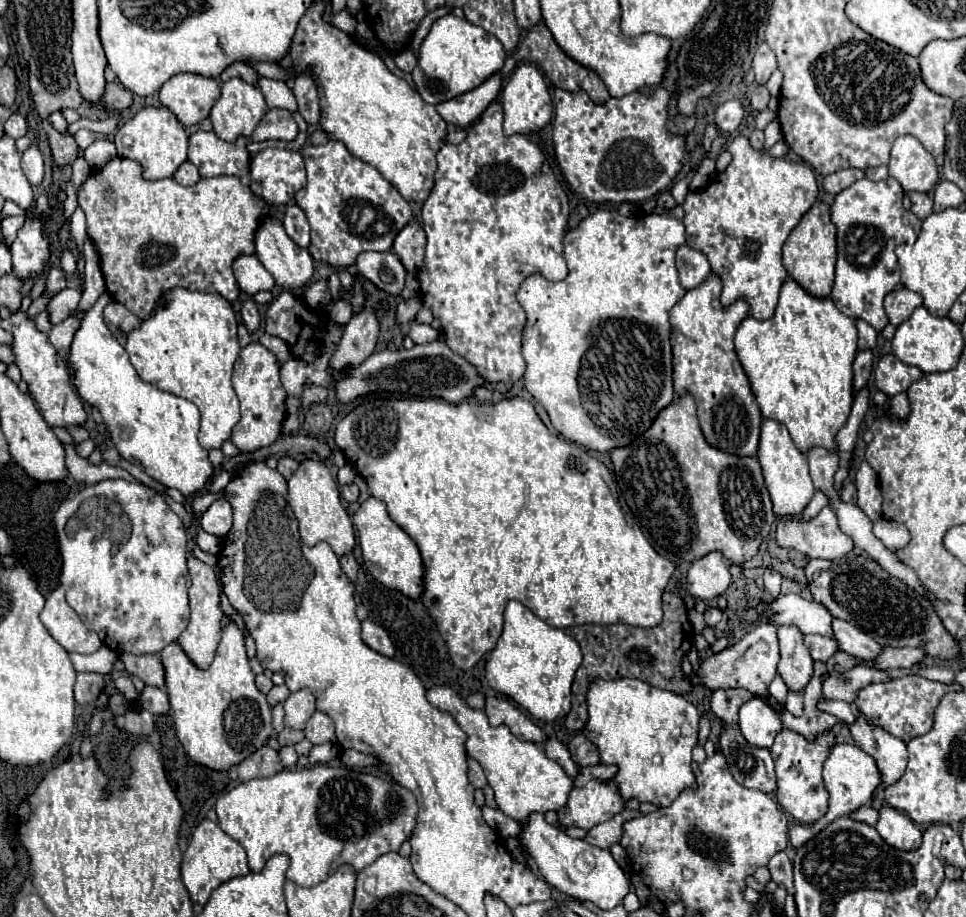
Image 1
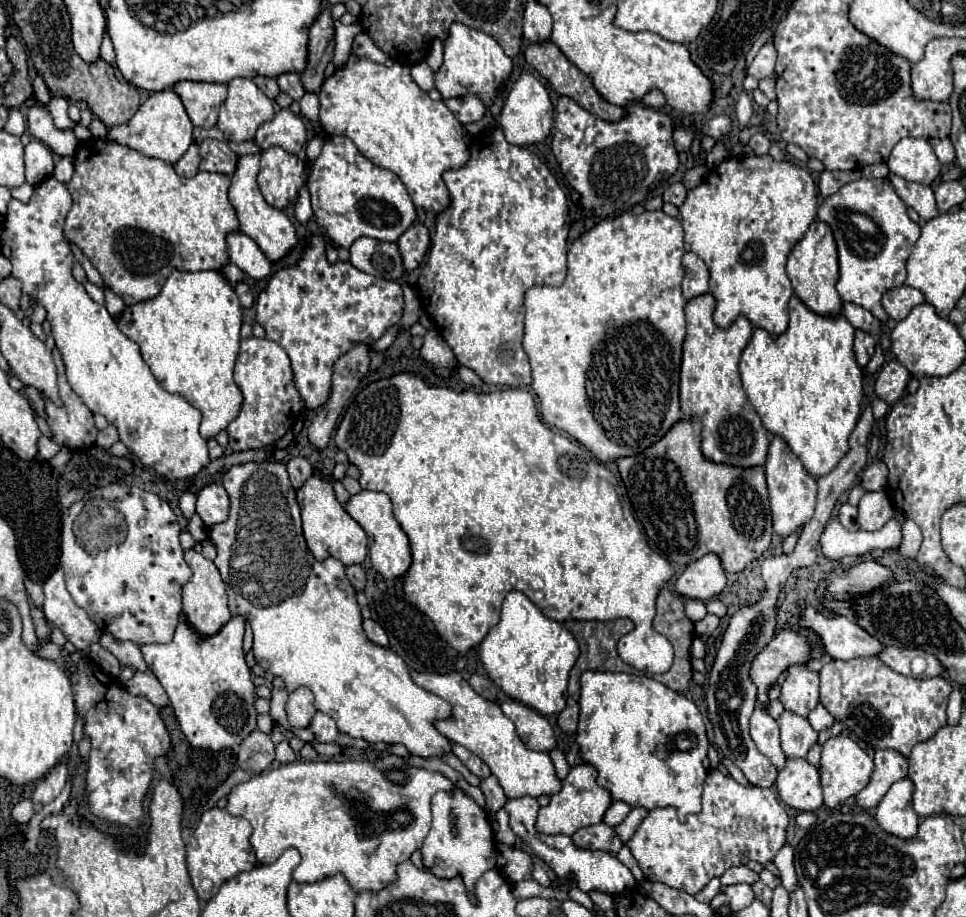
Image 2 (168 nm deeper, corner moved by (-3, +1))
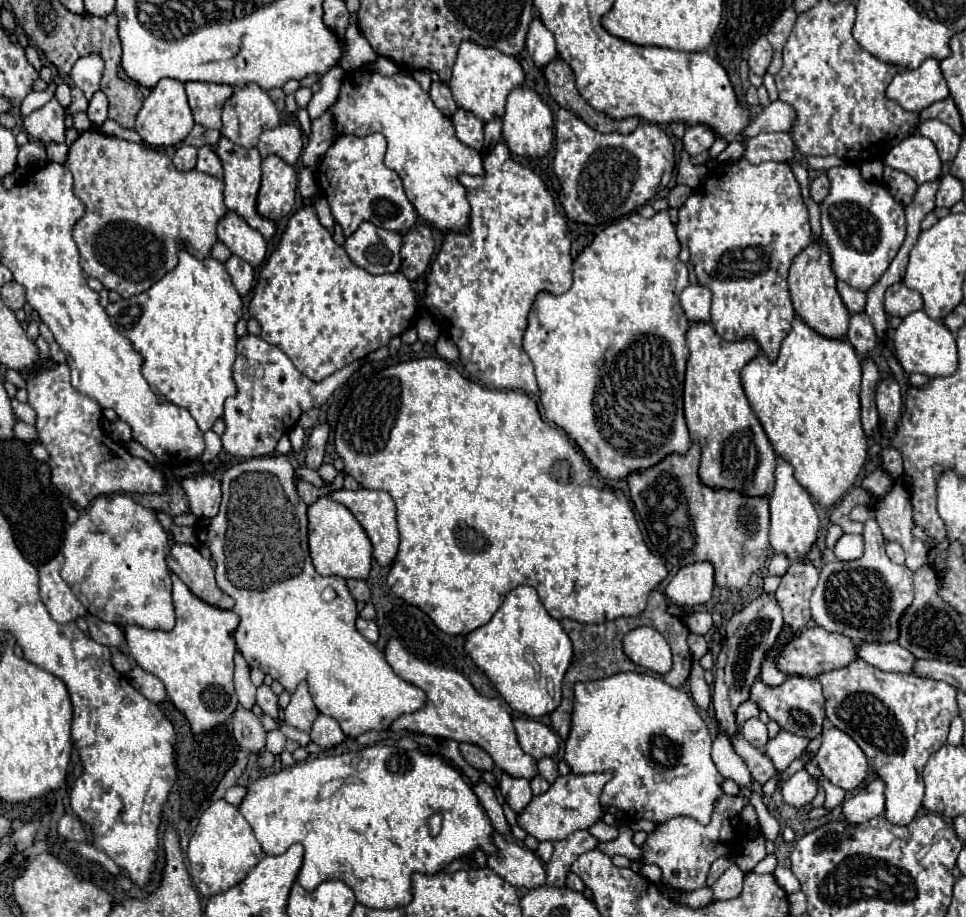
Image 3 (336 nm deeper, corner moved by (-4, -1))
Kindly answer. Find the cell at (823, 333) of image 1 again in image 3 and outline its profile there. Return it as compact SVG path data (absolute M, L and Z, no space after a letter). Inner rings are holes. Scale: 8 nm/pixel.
M794 317L792 331L782 341L778 361L770 363L766 355L758 355L742 369L740 377L752 411L760 419L776 455L794 467L796 481L818 505L832 507L838 503L856 483L858 475L862 475L868 461L868 437L860 423L858 399L862 365L854 347L846 339L826 339L810 329L800 317Z

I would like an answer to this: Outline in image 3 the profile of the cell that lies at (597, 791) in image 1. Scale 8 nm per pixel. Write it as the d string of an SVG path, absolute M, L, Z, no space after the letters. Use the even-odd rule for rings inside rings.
M592 773L592 775L564 775L558 777L550 789L542 795L534 795L532 801L526 805L526 811L516 815L516 823L538 841L562 841L578 829L588 829L594 825L600 815L600 793L610 775Z

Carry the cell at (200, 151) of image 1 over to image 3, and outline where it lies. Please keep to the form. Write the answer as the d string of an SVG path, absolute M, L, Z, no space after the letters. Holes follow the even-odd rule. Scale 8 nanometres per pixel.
M200 147L198 149L198 163L196 169L202 173L208 173L212 177L222 177L222 163L212 147Z

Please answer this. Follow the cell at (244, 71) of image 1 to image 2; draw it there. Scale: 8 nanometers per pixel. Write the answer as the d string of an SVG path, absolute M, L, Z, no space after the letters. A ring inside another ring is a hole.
M257 75L251 79L263 93L267 93L269 99L275 99L279 95L279 87L277 87L277 81L271 79L271 77L263 77L263 75Z

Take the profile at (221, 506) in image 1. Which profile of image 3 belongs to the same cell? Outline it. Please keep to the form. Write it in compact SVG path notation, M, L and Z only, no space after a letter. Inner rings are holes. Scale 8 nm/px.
M200 473L182 481L190 513L194 517L214 517L220 507L220 481L210 473Z

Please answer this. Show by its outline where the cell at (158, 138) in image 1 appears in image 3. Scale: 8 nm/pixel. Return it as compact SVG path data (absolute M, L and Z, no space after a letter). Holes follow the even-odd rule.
M160 79L160 83L146 97L146 101L136 117L134 129L140 133L140 137L144 141L148 141L150 145L156 147L156 145L176 145L192 131L192 127L194 127L194 119L192 119L192 113L188 107L184 83L176 81L176 79Z

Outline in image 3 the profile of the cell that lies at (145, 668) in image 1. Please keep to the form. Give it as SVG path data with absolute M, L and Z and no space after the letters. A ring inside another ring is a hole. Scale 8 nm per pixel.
M86 613L86 621L88 621L90 637L92 637L94 641L98 641L100 645L120 647L120 643L124 641L124 631L122 631L122 627L118 627L118 625L114 625L114 623L106 623L106 621L98 619L96 615L90 615L90 613Z

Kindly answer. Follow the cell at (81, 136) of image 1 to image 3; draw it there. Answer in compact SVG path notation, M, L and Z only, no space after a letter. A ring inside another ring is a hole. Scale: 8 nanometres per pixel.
M88 53L74 63L74 67L70 71L70 79L76 87L80 87L84 91L86 99L90 99L100 89L102 71L104 71L102 55L100 53Z

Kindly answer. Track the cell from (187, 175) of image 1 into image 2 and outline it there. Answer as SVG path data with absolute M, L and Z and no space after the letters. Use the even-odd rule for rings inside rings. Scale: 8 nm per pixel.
M191 145L189 151L175 163L177 175L181 175L181 177L195 177L199 173L199 161L201 161L199 149L197 149L197 145Z

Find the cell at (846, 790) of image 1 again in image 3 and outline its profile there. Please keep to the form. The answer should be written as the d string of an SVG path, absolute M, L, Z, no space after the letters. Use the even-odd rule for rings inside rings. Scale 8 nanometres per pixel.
M830 727L822 733L822 747L816 753L816 761L818 761L818 767L824 773L824 777L832 785L836 785L844 791L856 789L868 775L868 757L864 755L864 751L858 747L858 743L852 737L848 737L844 731L840 731L836 727Z

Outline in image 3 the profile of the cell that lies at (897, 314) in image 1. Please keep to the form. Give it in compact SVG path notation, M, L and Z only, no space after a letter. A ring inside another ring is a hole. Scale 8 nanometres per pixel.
M898 281L886 289L884 309L892 317L906 317L906 315L922 309L922 297L920 297L920 293L908 289L902 281Z

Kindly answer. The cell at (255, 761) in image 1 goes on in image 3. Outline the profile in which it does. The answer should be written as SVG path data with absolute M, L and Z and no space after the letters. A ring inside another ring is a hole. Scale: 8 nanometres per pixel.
M236 707L232 723L234 723L234 739L240 743L240 747L252 753L260 753L262 747L266 745L266 731L260 719L250 709Z

